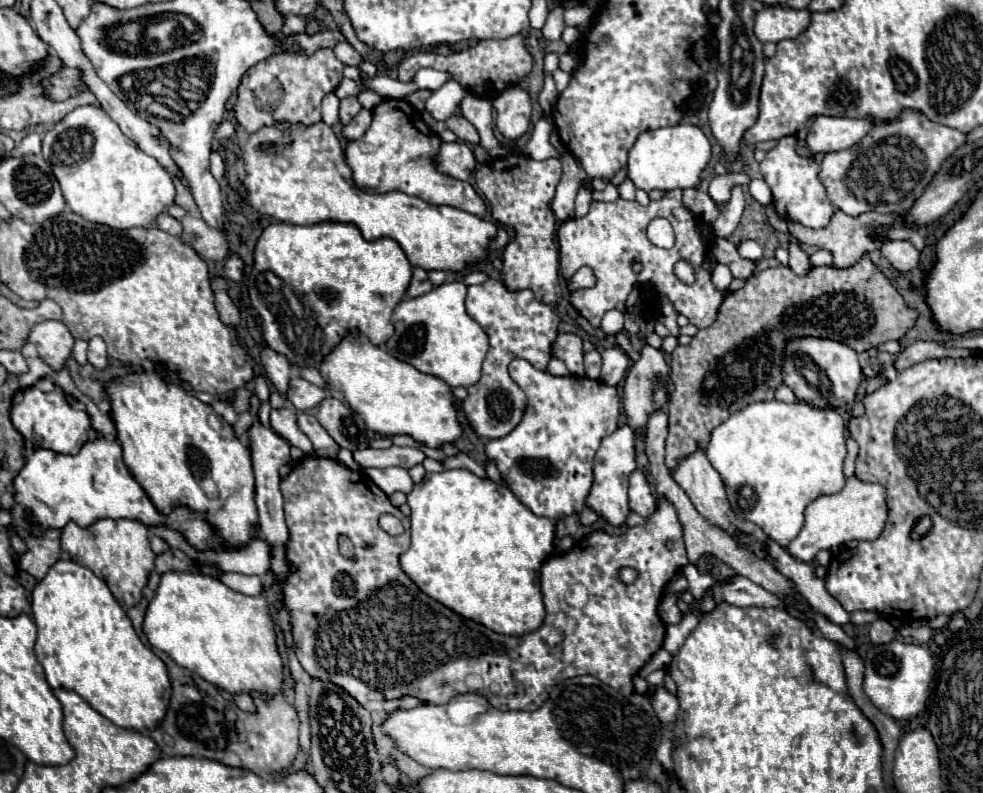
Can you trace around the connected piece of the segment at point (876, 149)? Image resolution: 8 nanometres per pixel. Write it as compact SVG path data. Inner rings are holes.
M902 109L894 121L876 123L858 147L826 153L820 163L820 179L828 189L830 201L850 217L866 211L904 213L922 195L938 167L964 145L966 133L934 123L920 111Z

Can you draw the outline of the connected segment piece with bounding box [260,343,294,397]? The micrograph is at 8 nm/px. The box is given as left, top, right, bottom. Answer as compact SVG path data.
M262 343L260 363L264 367L266 377L272 381L272 385L280 391L282 397L286 397L288 383L290 383L290 377L294 373L290 361L284 355L278 355L276 351L270 351L270 347L266 347L266 343Z

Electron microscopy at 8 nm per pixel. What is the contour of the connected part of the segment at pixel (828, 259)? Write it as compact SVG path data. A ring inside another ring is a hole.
M818 249L810 255L810 267L822 267L822 265L830 265L832 263L832 255L824 249Z

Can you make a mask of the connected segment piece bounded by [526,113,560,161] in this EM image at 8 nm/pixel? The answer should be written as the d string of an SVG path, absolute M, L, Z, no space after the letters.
M544 113L542 119L534 125L532 137L526 145L526 155L536 159L536 161L544 161L544 159L550 159L550 157L560 159L560 153L550 143L552 133L554 133L554 123L550 121L550 113Z

